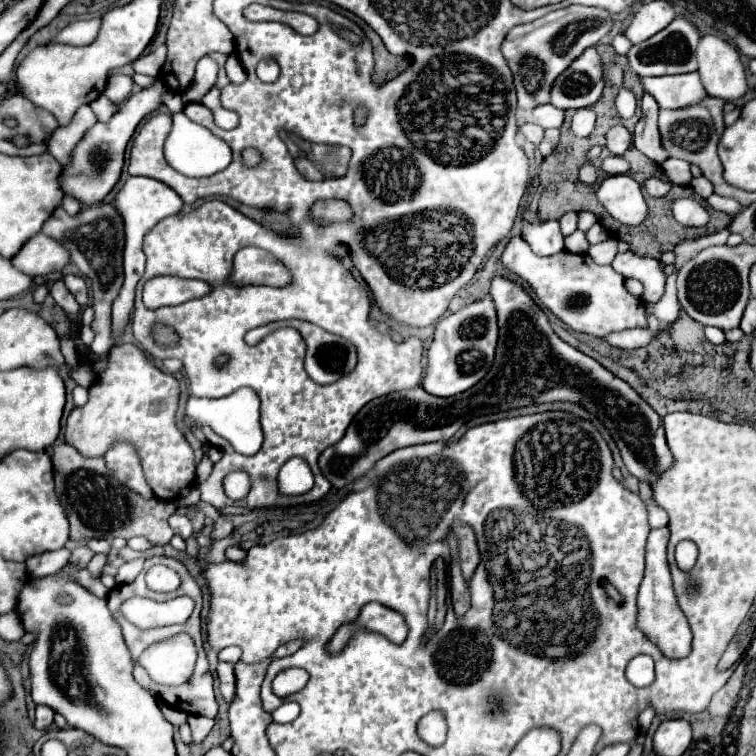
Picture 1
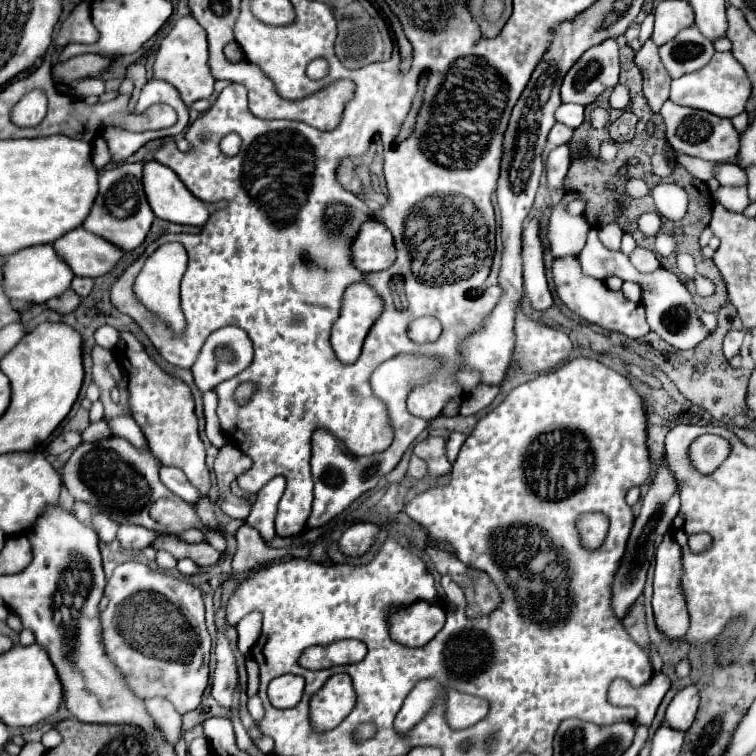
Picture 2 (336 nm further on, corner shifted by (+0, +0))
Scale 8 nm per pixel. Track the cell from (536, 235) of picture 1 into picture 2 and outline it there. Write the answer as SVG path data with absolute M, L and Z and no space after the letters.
M565 194L559 204L551 212L549 222L549 244L553 256L577 256L583 250L587 240L587 232L591 224L587 224L585 216L573 216L565 208L575 200L575 194Z

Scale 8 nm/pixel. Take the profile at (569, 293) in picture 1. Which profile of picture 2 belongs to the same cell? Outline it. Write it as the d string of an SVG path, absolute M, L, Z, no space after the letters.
M555 258L553 262L553 280L557 296L565 302L565 306L577 316L585 318L589 324L597 324L611 332L621 332L629 338L641 338L649 332L649 324L645 320L645 308L641 302L631 302L623 296L623 292L613 292L605 286L605 282L589 278L581 272L577 258Z

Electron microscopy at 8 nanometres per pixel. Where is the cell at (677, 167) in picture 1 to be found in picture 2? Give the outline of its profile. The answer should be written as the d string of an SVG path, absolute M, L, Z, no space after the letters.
M719 164L715 168L715 178L719 180L721 186L745 186L747 184L745 170L735 164Z

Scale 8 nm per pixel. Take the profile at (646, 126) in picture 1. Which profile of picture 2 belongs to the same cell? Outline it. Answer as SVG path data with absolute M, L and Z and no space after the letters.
M651 38L635 54L633 62L639 66L639 70L643 74L643 92L645 92L649 106L653 108L653 112L659 112L663 102L669 98L671 76L663 68L663 62L659 60L657 46Z

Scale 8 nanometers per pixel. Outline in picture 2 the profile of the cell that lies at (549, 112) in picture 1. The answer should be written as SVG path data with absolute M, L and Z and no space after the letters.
M561 104L555 112L557 122L569 126L569 128L577 128L583 122L583 106L581 104Z

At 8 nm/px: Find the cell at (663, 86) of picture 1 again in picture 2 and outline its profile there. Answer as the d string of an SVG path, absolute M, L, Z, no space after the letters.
M715 52L711 62L699 72L685 74L671 82L671 100L681 106L691 106L697 110L707 110L721 118L733 118L745 112L745 104L751 96L751 82L745 68L733 58L731 52Z

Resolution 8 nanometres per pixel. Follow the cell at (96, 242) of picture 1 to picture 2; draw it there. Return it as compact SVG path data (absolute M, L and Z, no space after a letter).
M123 162L115 168L101 170L99 174L99 194L93 204L91 216L85 220L83 228L99 234L101 238L117 244L125 252L135 250L147 236L151 224L153 224L153 210L147 202L145 190L143 190L143 162Z

